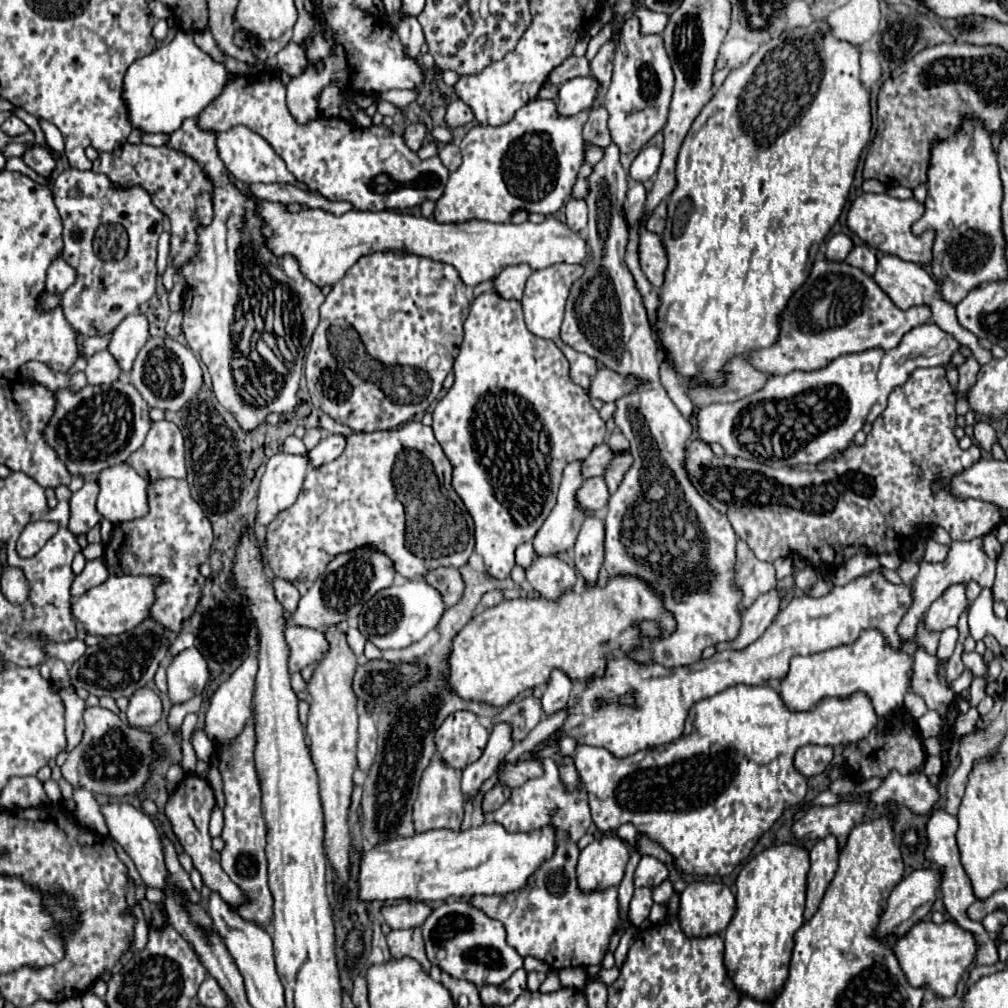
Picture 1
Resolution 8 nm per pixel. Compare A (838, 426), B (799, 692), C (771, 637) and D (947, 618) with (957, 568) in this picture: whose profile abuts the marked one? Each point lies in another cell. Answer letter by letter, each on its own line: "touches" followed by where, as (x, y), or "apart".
A: apart
B: touches (908, 638)
C: touches (906, 612)
D: touches (940, 595)

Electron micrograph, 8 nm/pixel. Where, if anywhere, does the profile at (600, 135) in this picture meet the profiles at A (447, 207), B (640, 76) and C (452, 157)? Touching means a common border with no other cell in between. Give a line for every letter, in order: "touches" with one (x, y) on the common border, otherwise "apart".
A: touches (583, 127)
B: touches (606, 123)
C: apart

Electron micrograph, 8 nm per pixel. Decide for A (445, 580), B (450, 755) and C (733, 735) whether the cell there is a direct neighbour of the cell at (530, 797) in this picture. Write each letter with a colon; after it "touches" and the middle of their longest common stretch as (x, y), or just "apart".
A: apart
B: apart
C: touches (588, 805)

